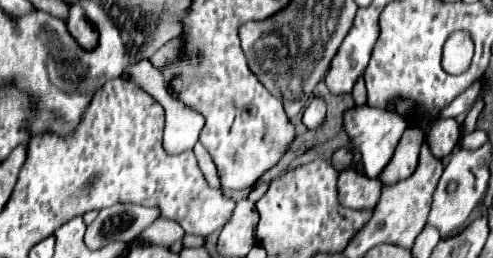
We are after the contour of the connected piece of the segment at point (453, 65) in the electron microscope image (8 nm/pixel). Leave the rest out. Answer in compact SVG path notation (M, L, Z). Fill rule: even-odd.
M454 31L444 43L442 69L450 75L460 75L470 67L472 55L474 55L472 37L466 31Z

